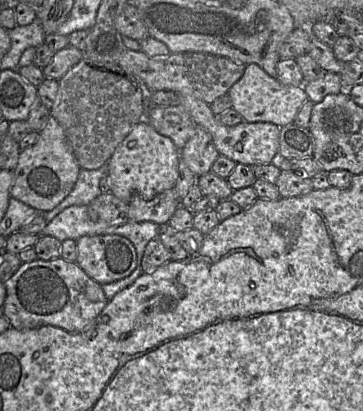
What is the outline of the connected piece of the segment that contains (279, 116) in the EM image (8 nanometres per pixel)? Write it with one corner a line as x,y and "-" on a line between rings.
257,64
245,66
243,76
230,88
227,93
236,110
246,122
269,122
279,127
294,123
294,119
308,100
308,95
303,86
283,85
277,78
268,75

